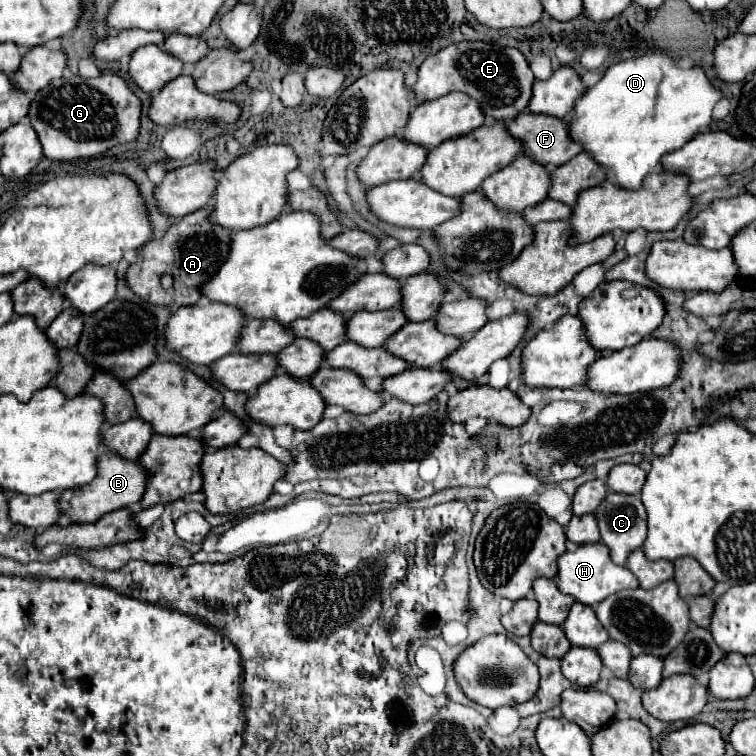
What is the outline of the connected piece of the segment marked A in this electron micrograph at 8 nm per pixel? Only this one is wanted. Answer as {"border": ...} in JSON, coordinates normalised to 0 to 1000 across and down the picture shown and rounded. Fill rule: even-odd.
{"border":[[[272,271],[254,284],[241,287],[235,295],[230,295],[217,313],[198,316],[188,329],[180,348],[172,351],[167,358],[169,380],[185,390],[190,398],[204,403],[225,403],[225,406],[241,406],[241,403],[259,403],[267,396],[265,380],[275,374],[294,348],[302,340],[307,308],[288,295],[280,295],[280,271]],[[214,364],[228,364],[230,374],[225,382],[214,380]]]}

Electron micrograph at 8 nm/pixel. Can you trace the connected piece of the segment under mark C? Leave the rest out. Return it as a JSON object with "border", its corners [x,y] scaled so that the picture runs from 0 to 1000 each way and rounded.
{"border":[[[807,649],[794,665],[794,671],[786,676],[786,684],[794,697],[794,716],[807,726],[807,739],[815,747],[825,747],[831,731],[847,726],[854,713],[854,676],[847,657]]]}

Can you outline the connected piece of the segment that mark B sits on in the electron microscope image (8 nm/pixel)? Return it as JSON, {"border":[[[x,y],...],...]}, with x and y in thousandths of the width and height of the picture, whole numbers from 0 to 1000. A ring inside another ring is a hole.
{"border":[[[138,594],[132,599],[130,607],[130,628],[122,639],[111,642],[111,644],[98,644],[90,649],[79,652],[79,673],[95,684],[98,692],[122,692],[127,687],[132,687],[135,681],[161,673],[161,671],[172,671],[177,665],[183,665],[193,649],[196,642],[196,623],[180,612],[180,610],[169,610],[159,602],[153,602],[151,597]],[[132,671],[140,671],[132,676]]]}

